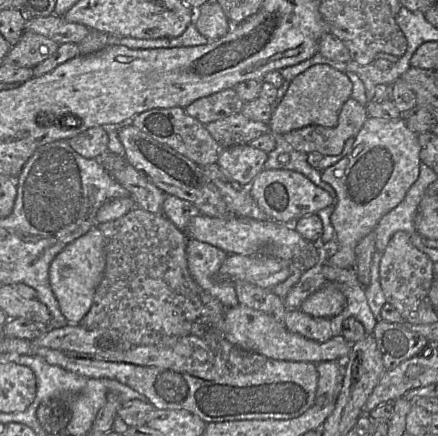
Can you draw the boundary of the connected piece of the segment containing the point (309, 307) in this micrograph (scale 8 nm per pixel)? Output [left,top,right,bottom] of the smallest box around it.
[300,283,346,318]

